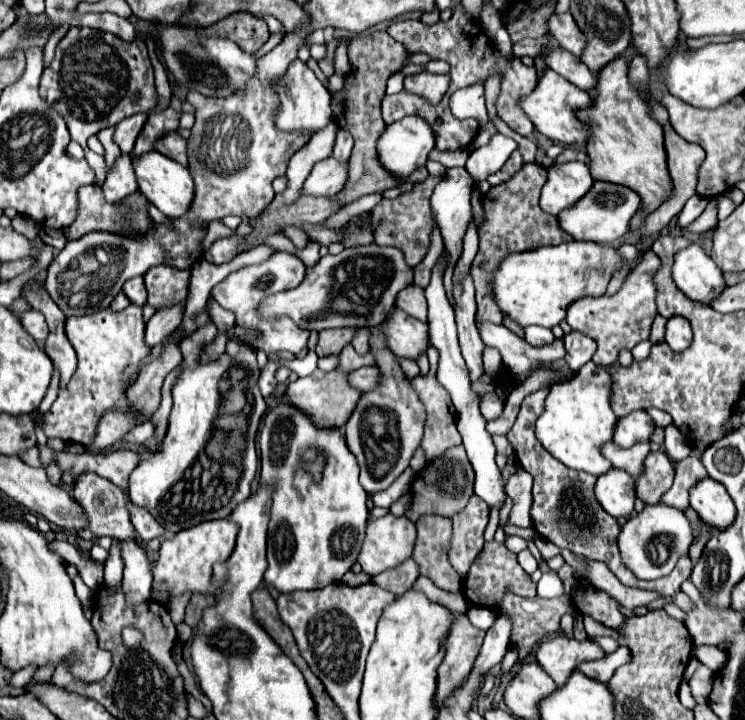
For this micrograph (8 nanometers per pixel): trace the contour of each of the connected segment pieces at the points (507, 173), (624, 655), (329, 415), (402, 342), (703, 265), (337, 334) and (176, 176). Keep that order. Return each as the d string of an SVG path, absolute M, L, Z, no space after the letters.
M515 150L511 154L510 160L506 161L506 164L504 164L500 172L496 172L496 174L492 174L487 178L488 182L490 182L492 186L496 186L502 184L502 182L506 182L506 180L510 180L510 178L522 168L522 158L518 157L522 157L522 155L518 150Z
M618 648L616 652L606 654L600 660L590 660L590 662L580 664L578 670L584 672L586 676L590 676L590 678L606 684L606 680L612 678L612 674L616 672L616 668L620 668L626 662L630 662L630 650L628 648Z
M316 370L314 374L310 374L306 378L298 378L296 382L288 384L284 398L286 398L286 402L292 402L294 406L302 408L318 428L344 428L344 424L348 422L348 416L352 416L352 412L360 400L360 394L362 394L360 390L356 390L348 384L348 376L350 376L350 372Z
M394 308L382 322L382 332L388 348L402 358L416 360L418 354L428 346L428 326L408 316L400 308Z
M690 244L674 254L672 280L690 300L702 304L708 304L726 288L722 270L716 268L712 258L698 244Z
M332 328L332 330L322 330L318 334L318 344L316 344L316 354L318 356L330 356L330 354L340 354L342 348L352 342L354 338L354 328Z
M156 150L146 152L144 156L130 154L130 158L132 158L132 166L134 166L134 172L136 172L136 178L138 178L140 192L162 214L166 214L168 218L178 218L190 208L190 202L192 202L192 196L194 196L194 182L192 182L192 176L190 176L186 166L174 162L172 158L166 158L164 154L156 152Z

